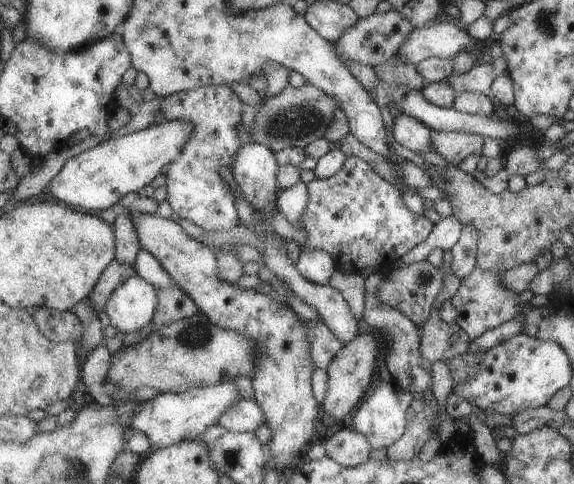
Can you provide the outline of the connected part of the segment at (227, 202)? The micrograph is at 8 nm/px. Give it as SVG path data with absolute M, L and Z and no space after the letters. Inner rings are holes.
M205 85L163 99L151 124L159 125L181 119L193 125L193 131L178 158L168 164L165 186L174 217L191 220L205 232L230 230L241 224L239 207L235 207L235 197L227 194L227 183L221 177L219 169L226 167L232 170L235 167L235 159L238 158L242 147L245 147L245 143L237 137L237 131L244 128L241 119L243 105L243 101L231 87Z

